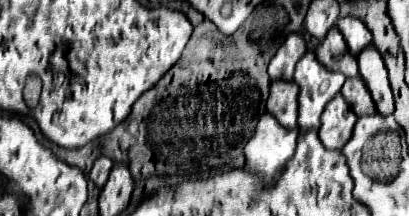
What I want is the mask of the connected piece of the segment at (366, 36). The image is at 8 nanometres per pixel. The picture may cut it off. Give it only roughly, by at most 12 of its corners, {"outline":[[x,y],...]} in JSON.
{"outline":[[342,17],[336,27],[352,55],[372,45],[372,33],[356,17]]}

